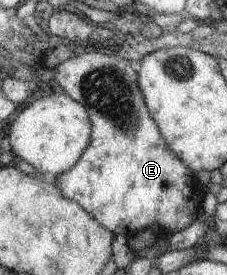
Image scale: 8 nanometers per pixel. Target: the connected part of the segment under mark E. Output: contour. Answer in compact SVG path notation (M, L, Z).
M88 51L85 52L85 54L75 55L73 58L67 59L59 64L59 66L56 66L55 70L53 70L53 78L55 78L55 84L53 84L53 86L55 86L57 90L69 95L73 100L76 100L87 109L92 124L89 146L85 149L85 152L83 152L77 164L67 172L56 177L56 185L61 191L61 194L65 198L75 201L79 206L82 206L103 228L110 230L114 235L122 234L129 240L131 240L137 232L151 227L152 224L157 224L159 230L164 230L165 233L167 232L170 235L187 228L193 220L202 213L202 186L195 177L195 173L168 147L157 123L149 114L144 96L138 85L137 64L130 60L119 58L118 56L107 56L107 54Z

